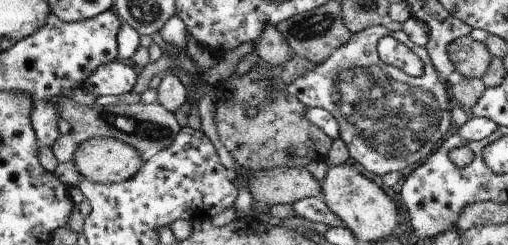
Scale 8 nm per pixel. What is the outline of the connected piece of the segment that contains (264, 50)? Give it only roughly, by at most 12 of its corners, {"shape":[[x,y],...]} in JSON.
{"shape":[[275,25],[255,43],[267,66],[283,67],[295,54]]}

